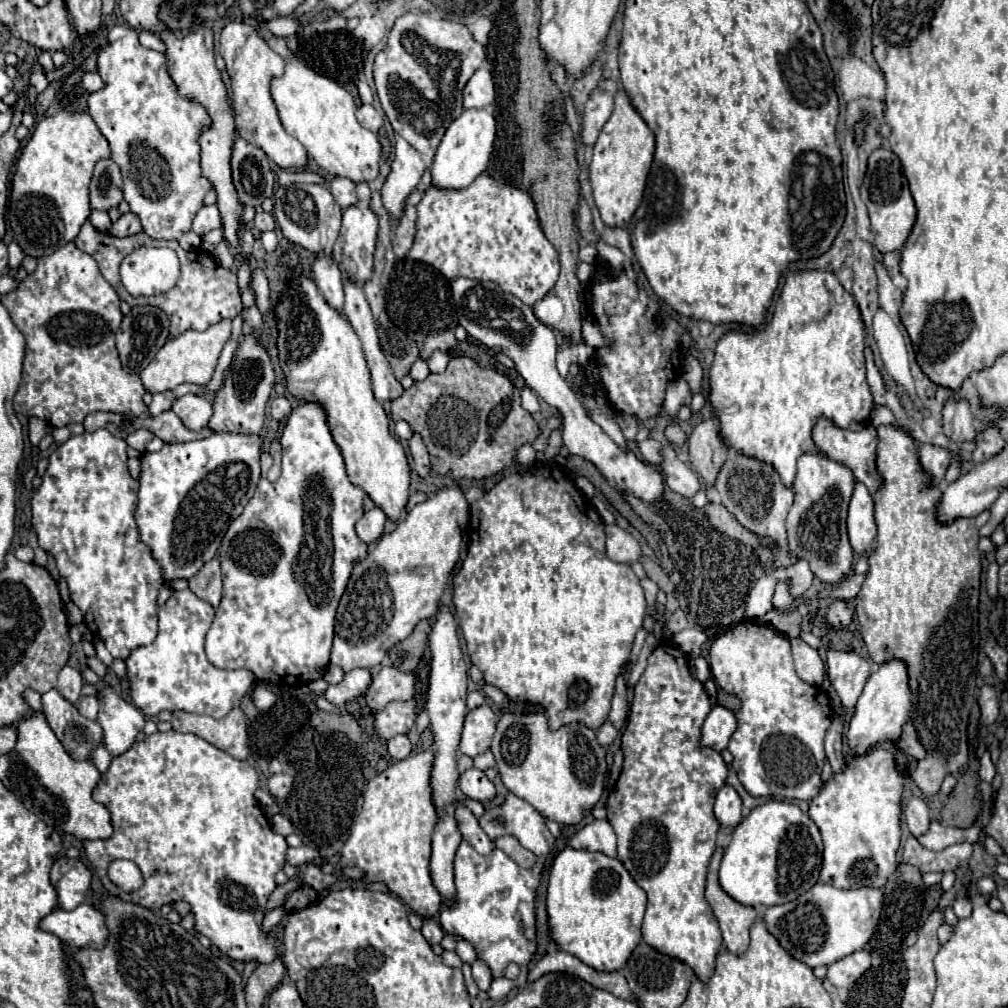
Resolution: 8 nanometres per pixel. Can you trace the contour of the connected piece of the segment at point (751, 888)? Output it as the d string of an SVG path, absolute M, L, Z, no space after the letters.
M767 800L735 826L719 868L721 888L745 906L777 906L795 900L817 880L823 862L823 840L815 822L799 806Z

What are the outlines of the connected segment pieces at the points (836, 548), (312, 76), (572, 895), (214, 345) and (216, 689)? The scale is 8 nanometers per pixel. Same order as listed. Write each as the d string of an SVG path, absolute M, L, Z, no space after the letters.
M807 452L797 462L797 476L793 482L795 502L787 516L789 548L797 558L807 560L815 576L825 584L841 582L853 566L853 550L845 528L853 486L853 472L845 464L829 460L823 452Z
M271 36L269 46L273 52L285 58L283 76L271 80L271 96L285 132L305 146L309 158L313 158L325 174L345 176L353 182L373 180L379 172L381 144L377 134L357 124L357 106L353 104L353 96L337 82L311 70L295 52L287 48L285 38Z
M563 848L549 872L547 912L553 940L591 968L619 970L641 940L645 892L635 884L627 868L601 852Z
M221 320L215 326L207 328L205 332L197 332L197 330L187 330L177 338L171 338L157 354L155 358L149 362L149 366L141 372L141 380L147 392L157 394L157 392L167 392L167 390L175 390L179 384L183 382L191 382L191 384L201 384L205 386L215 370L217 358L225 346L225 342L231 336L231 320Z
M189 588L173 592L171 598L159 608L159 632L155 642L135 648L125 660L131 698L143 714L157 716L163 710L183 710L223 718L231 712L231 708L239 706L247 692L251 692L255 676L249 670L221 670L211 666L205 658L203 642L213 616L213 606L197 598Z

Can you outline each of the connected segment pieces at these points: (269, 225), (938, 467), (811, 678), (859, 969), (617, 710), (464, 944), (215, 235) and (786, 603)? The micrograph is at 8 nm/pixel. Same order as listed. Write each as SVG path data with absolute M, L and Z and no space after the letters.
M257 212L257 216L255 216L255 228L259 230L259 232L265 232L265 230L275 230L275 218L273 218L273 214L267 214L267 212Z
M923 444L919 450L919 462L921 466L935 478L937 484L943 482L943 476L947 472L947 466L953 460L953 452L941 446L933 446L933 444Z
M791 638L789 642L791 642L791 648L793 648L793 660L795 660L797 676L801 680L805 680L807 684L819 686L825 678L825 666L823 666L817 650L811 648L809 644L805 644L801 638Z
M859 950L859 952L853 952L853 954L837 960L835 964L831 964L827 978L833 986L847 988L857 978L861 978L869 970L869 966L871 966L871 954L867 950Z
M625 670L619 674L617 684L615 684L615 694L613 694L613 702L611 702L611 712L609 712L609 722L621 730L627 718L627 686L625 686Z
M459 940L459 942L457 942L455 952L457 952L457 954L459 954L459 958L461 958L463 962L467 962L467 964L473 964L473 962L477 960L477 952L475 952L473 944L471 944L471 942L467 942L467 940Z
M217 228L217 230L207 232L207 234L201 238L201 248L207 250L207 252L213 252L219 242L223 242L223 234L221 234L221 230Z
M783 580L783 582L777 582L775 586L775 592L773 592L773 608L775 610L785 610L785 612L795 612L795 596L789 592L791 588L791 582L789 580Z

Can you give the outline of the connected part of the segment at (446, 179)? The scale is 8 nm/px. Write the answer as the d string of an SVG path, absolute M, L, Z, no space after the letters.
M463 110L463 114L451 122L437 148L431 166L433 184L439 188L455 188L455 190L469 186L487 168L493 152L493 144L495 144L493 114L489 110Z

